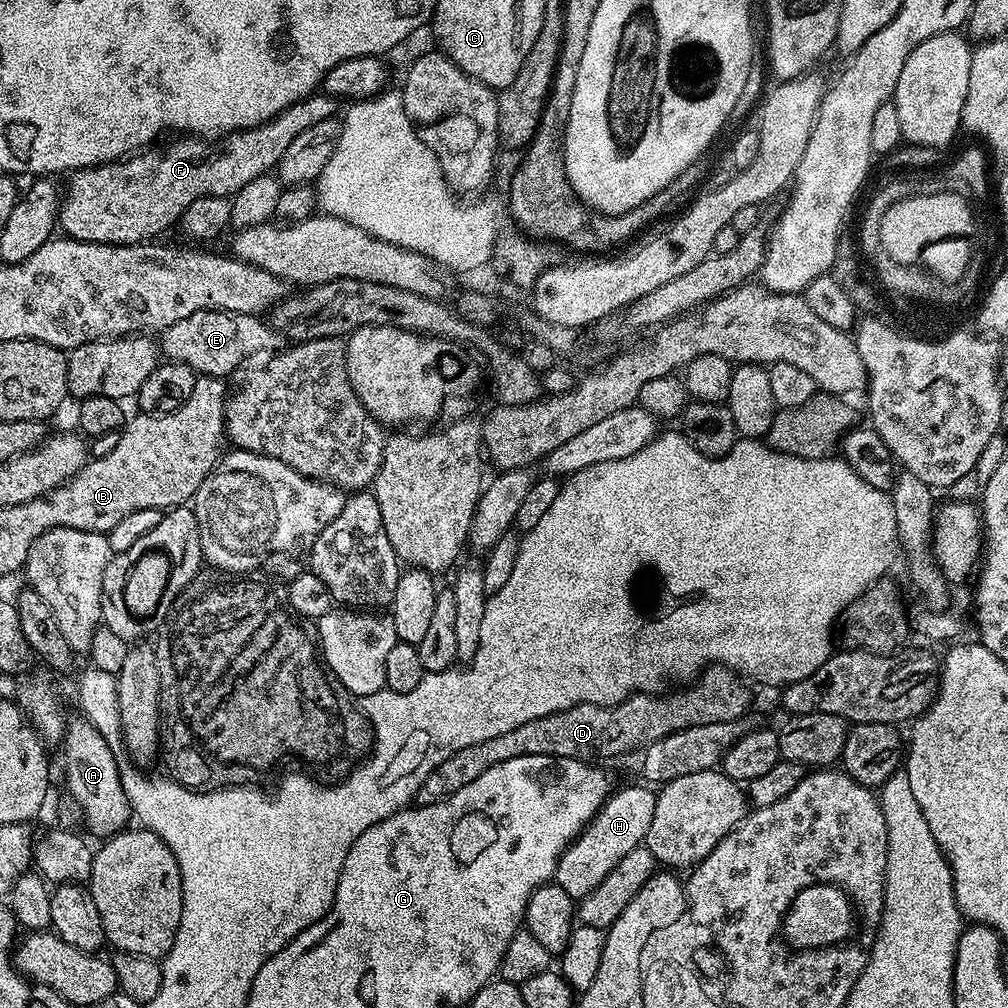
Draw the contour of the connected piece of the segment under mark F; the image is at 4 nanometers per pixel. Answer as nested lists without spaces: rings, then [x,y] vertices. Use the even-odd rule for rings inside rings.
[[[313,94],[300,100],[294,106],[282,110],[273,118],[257,128],[247,128],[241,132],[229,132],[228,135],[209,142],[191,134],[183,138],[172,138],[161,152],[141,150],[123,160],[114,160],[110,164],[100,164],[97,168],[82,168],[71,173],[68,192],[63,193],[60,201],[59,227],[64,228],[63,235],[84,244],[142,244],[155,241],[168,227],[179,225],[180,216],[190,206],[190,202],[198,202],[198,198],[207,196],[236,195],[246,182],[254,182],[254,178],[269,175],[283,152],[302,134],[302,130],[310,130],[314,122],[326,122],[333,119],[337,101],[327,94]]]

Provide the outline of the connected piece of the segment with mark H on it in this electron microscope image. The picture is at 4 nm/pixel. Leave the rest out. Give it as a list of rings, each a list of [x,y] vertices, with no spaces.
[[[651,787],[620,788],[609,795],[604,805],[594,814],[592,821],[584,827],[575,840],[568,845],[568,849],[560,856],[556,867],[554,882],[570,894],[573,902],[579,902],[595,890],[602,883],[602,878],[630,854],[630,850],[644,844],[646,834],[650,830],[650,821],[654,818],[656,792]]]

